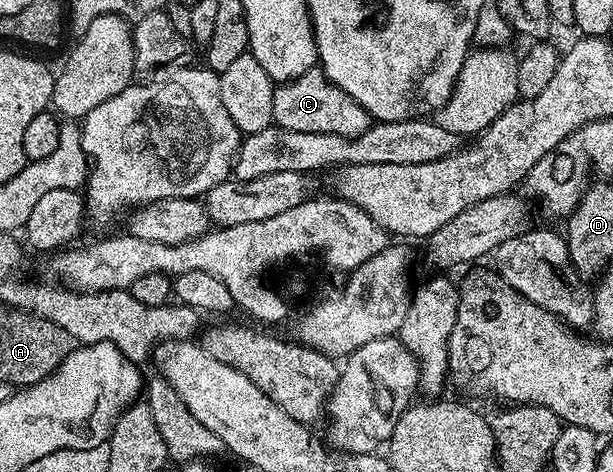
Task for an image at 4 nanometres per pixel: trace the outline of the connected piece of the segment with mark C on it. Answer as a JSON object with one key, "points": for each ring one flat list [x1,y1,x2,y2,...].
{"points":[[319,66,312,67,294,81,274,86,272,121,277,127,294,129,298,133,334,133,342,137,358,137,370,126,366,109,335,87]]}

